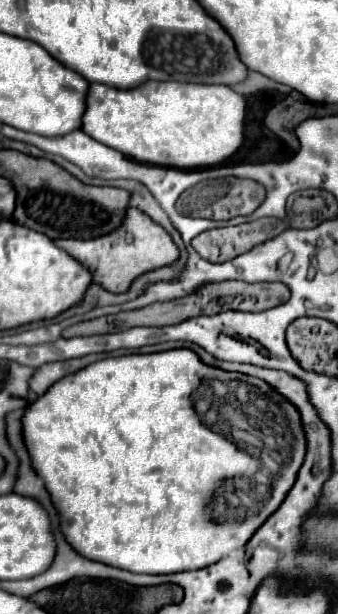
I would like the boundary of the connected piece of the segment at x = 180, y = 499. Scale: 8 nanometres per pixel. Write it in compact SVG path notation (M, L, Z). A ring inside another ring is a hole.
M171 349L171 351L163 351L163 353L107 357L97 363L87 365L85 369L81 369L73 375L59 379L55 385L49 387L49 391L43 397L39 397L33 405L27 407L25 417L23 417L23 435L25 435L25 443L27 443L27 449L33 459L33 467L39 475L39 479L45 483L47 491L51 493L55 507L59 509L61 531L65 533L67 541L75 547L75 551L79 551L87 559L101 561L105 565L113 565L113 567L119 567L119 569L125 569L131 573L153 573L153 575L203 569L203 567L217 563L219 559L231 555L235 549L243 547L251 539L251 535L255 535L255 531L285 501L287 493L295 485L297 473L299 473L305 453L307 453L307 439L305 439L305 431L303 431L301 413L287 397L283 397L279 391L271 389L265 381L247 377L245 373L225 373L217 367L207 367L191 349ZM243 477L249 479L251 485L243 485Z

